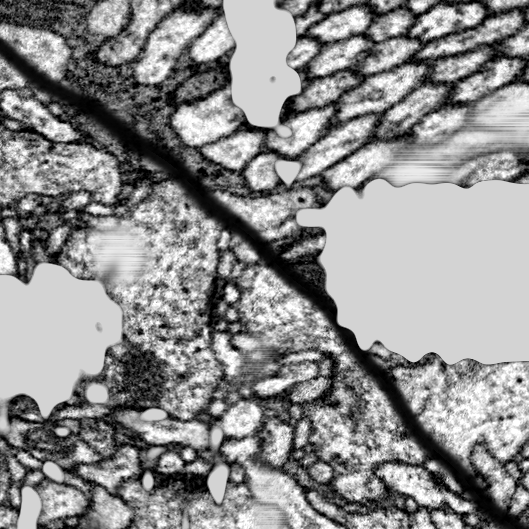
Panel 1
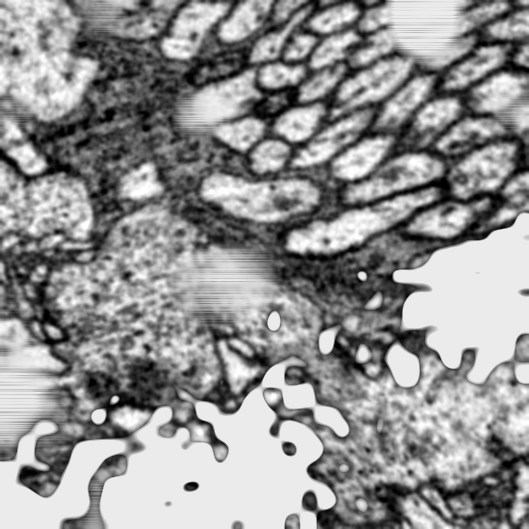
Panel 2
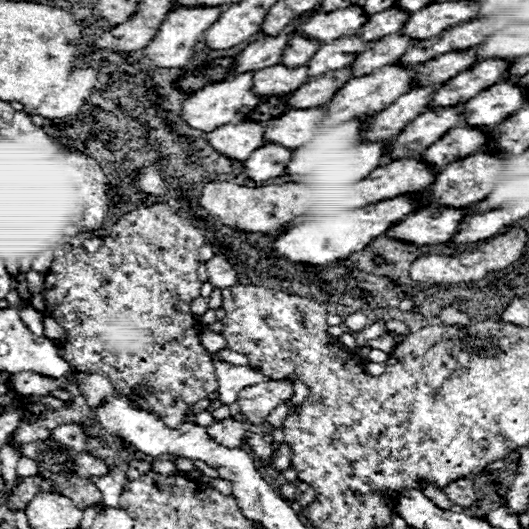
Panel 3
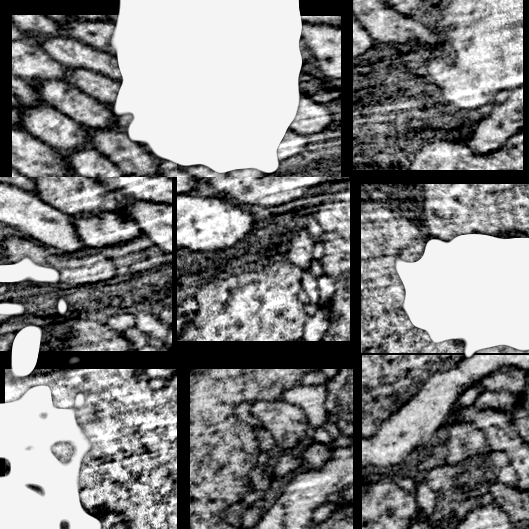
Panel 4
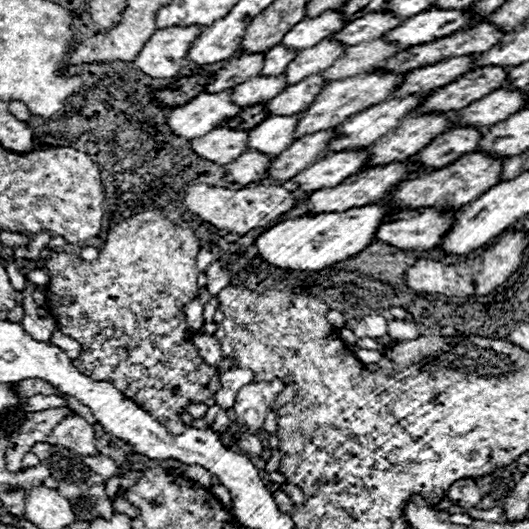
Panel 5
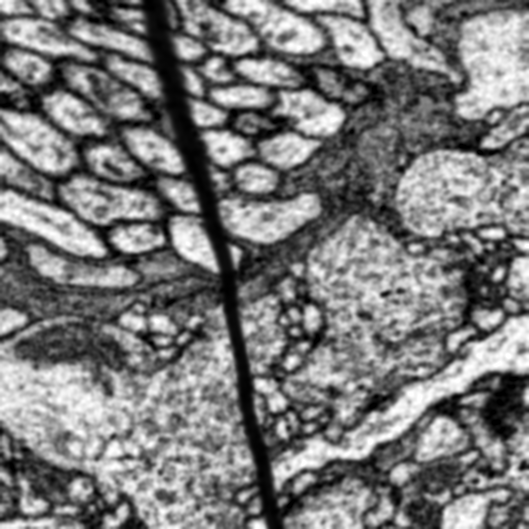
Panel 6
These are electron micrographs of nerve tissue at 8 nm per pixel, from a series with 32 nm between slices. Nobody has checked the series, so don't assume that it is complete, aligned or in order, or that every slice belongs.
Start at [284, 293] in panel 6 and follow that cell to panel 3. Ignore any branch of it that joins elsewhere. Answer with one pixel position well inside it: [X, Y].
[222, 275]

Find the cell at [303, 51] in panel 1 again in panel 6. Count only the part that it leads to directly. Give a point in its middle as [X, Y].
[216, 73]

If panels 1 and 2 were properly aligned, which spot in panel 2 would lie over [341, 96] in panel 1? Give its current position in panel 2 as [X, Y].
[343, 86]

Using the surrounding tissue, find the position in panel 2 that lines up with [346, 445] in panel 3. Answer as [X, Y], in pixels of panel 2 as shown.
[354, 441]

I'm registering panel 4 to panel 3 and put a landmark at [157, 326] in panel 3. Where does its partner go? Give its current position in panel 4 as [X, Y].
[377, 329]

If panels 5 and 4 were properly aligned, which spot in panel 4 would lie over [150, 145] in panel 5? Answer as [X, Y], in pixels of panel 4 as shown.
[358, 126]

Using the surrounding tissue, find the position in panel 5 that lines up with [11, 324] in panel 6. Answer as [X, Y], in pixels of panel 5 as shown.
[528, 343]

